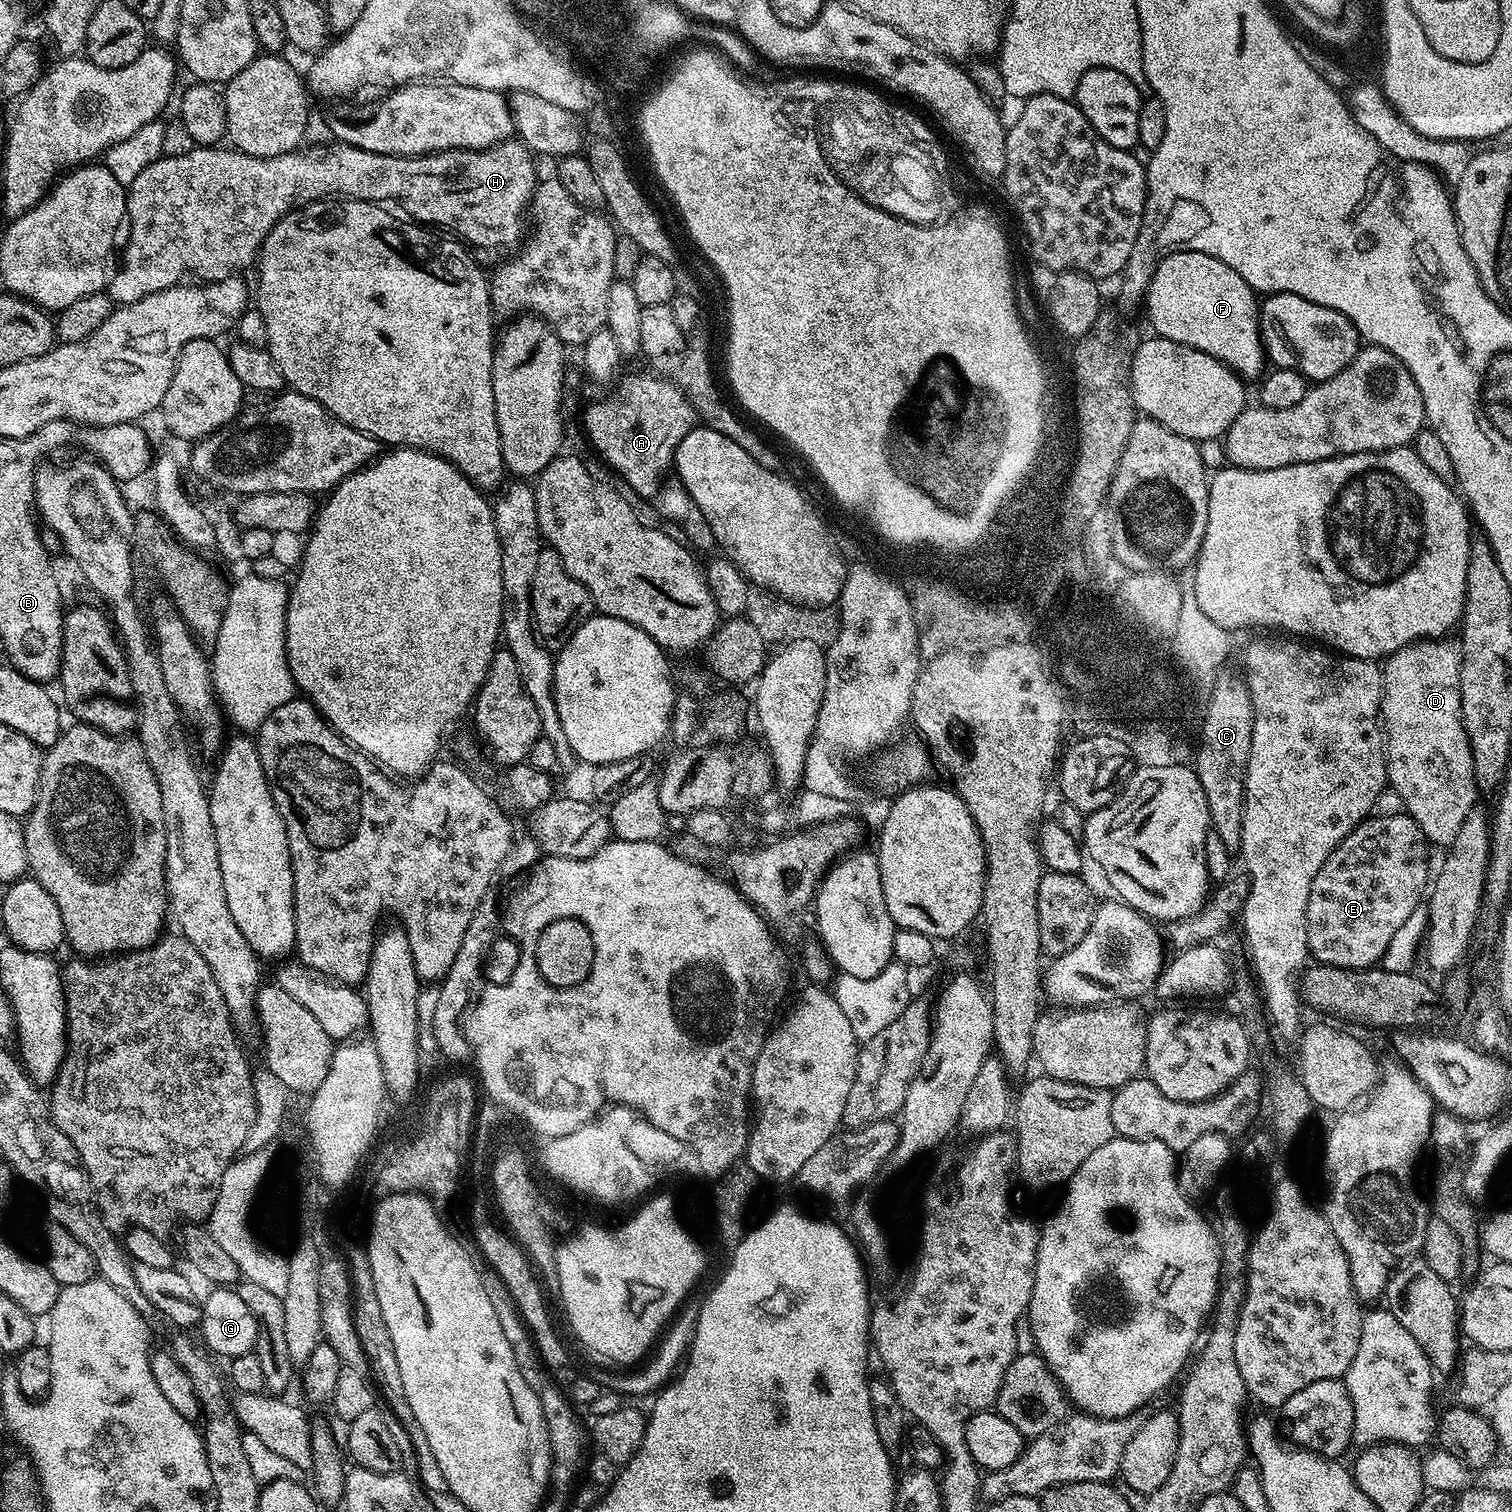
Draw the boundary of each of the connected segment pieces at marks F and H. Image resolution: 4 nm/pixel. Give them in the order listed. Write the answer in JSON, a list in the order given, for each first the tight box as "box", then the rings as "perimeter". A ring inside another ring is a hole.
[{"box":[1146,252,1265,378],"perimeter":[[[1201,252],[1167,253],[1157,263],[1156,273],[1152,276],[1146,297],[1148,320],[1152,323],[1151,331],[1155,335],[1204,351],[1220,360],[1226,367],[1232,368],[1241,378],[1256,375],[1259,377],[1265,371],[1264,344],[1260,341],[1260,306],[1257,293],[1238,273],[1230,270],[1226,262]]]},{"box":[106,138,538,305],"perimeter":[[[516,138],[489,148],[451,148],[448,152],[429,152],[427,156],[374,154],[343,142],[332,142],[329,148],[302,151],[268,159],[248,156],[231,146],[197,146],[190,150],[190,154],[163,155],[146,166],[146,170],[142,170],[142,174],[138,174],[138,178],[126,188],[128,245],[124,248],[120,269],[111,273],[106,284],[113,305],[138,302],[138,298],[173,288],[185,278],[211,282],[235,276],[241,271],[239,268],[257,259],[268,231],[286,213],[329,198],[397,204],[405,217],[459,238],[485,265],[492,266],[505,259],[521,243],[524,220],[526,224],[526,213],[538,183],[533,153]]]}]

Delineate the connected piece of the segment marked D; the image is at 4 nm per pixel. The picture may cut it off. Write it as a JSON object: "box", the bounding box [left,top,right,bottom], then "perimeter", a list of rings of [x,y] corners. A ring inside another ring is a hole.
{"box":[1380,638,1478,838],"perimeter":[[[1429,638],[1423,642],[1408,644],[1383,661],[1384,693],[1380,695],[1380,719],[1382,735],[1386,741],[1388,784],[1400,795],[1403,811],[1414,818],[1419,828],[1427,829],[1428,816],[1440,816],[1436,820],[1436,832],[1451,838],[1461,829],[1464,816],[1477,807],[1478,789],[1474,758],[1468,735],[1462,722],[1462,698],[1460,697],[1460,650],[1448,638]]]}

